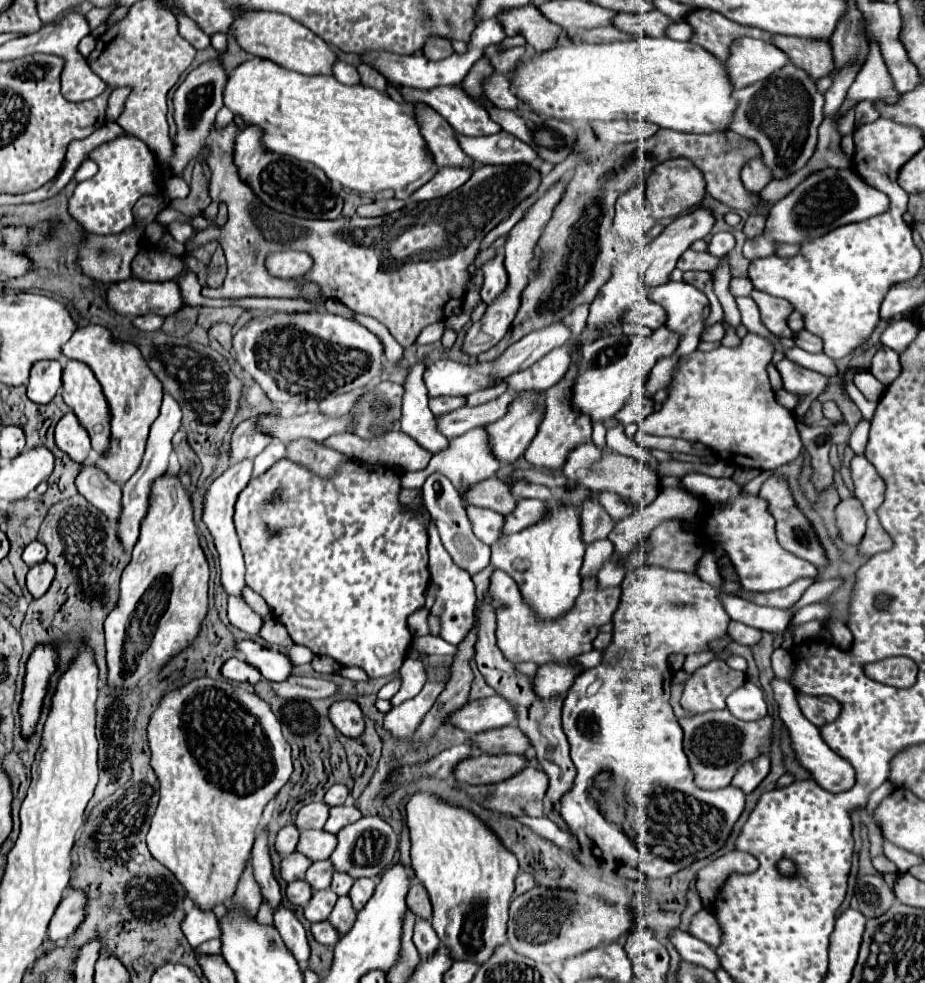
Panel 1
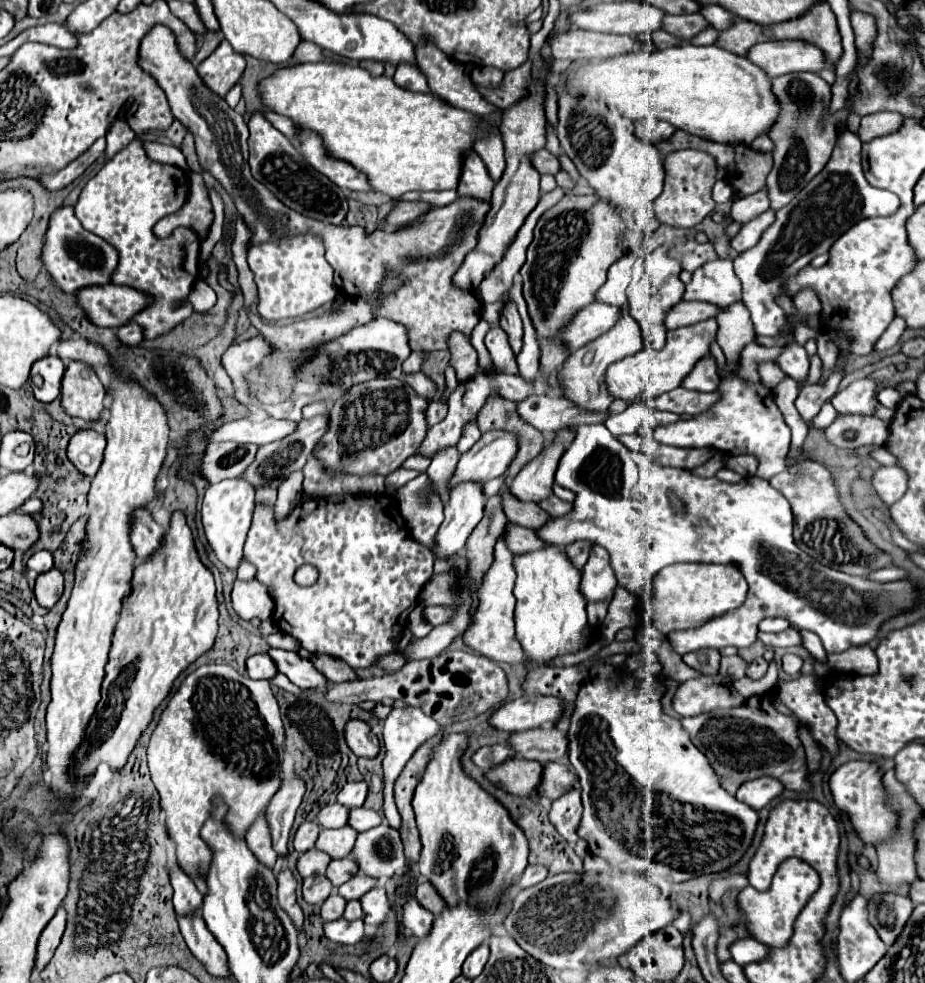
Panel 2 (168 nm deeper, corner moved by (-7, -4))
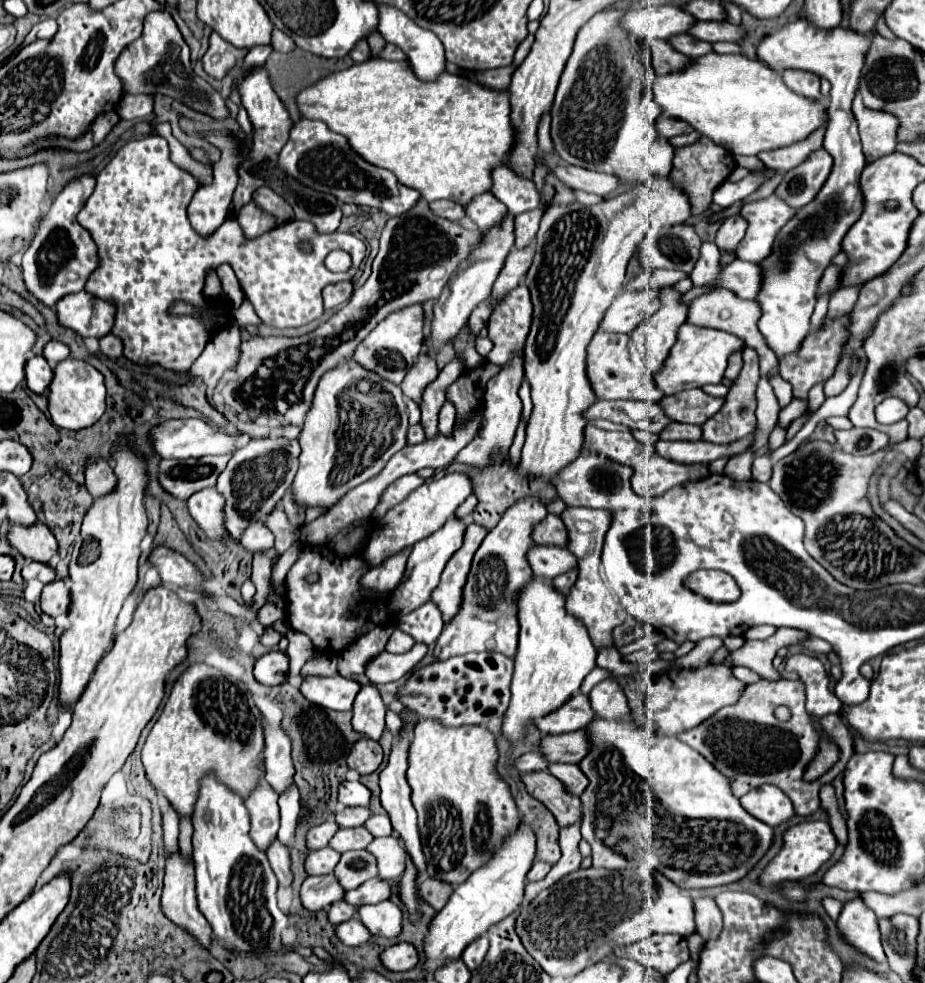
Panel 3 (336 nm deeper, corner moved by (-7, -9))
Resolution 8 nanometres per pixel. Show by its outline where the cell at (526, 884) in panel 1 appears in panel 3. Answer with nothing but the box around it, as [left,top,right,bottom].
[527,862,551,882]

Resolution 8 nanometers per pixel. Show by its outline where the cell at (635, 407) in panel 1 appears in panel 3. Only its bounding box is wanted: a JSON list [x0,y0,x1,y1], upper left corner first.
[659,422,703,442]

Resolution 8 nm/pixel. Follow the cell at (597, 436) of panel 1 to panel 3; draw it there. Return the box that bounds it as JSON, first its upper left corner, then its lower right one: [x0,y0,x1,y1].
[661,390,723,426]

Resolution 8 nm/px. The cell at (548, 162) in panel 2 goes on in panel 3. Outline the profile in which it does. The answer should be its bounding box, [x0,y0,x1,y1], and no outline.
[555,166,621,196]

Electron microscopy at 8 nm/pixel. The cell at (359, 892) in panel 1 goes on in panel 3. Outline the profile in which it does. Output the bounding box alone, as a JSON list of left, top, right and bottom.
[359,902,403,938]

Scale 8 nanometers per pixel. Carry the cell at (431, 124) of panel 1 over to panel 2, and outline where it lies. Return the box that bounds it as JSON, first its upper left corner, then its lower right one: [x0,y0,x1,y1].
[459,151,495,199]

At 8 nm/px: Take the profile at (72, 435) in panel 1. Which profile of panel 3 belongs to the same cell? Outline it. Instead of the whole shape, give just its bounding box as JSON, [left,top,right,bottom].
[85,458,117,498]

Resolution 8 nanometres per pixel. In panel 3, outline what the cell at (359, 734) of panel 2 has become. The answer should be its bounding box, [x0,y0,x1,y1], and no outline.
[349,738,383,776]

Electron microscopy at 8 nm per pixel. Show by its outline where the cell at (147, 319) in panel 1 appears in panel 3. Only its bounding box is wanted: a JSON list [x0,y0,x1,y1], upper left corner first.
[99,334,123,358]

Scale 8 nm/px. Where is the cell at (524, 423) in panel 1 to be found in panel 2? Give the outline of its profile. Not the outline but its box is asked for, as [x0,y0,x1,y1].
[451,431,519,485]

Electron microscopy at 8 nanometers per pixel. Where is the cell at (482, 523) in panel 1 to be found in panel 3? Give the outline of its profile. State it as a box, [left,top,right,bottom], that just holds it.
[527,546,577,580]

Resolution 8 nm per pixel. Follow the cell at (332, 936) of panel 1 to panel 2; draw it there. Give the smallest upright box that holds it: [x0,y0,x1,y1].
[325,919,363,945]

